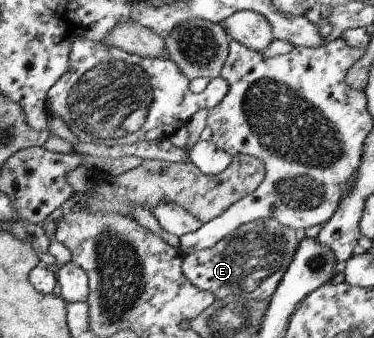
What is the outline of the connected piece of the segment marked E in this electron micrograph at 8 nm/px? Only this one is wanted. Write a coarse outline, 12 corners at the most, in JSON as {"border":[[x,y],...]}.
{"border":[[276,218],[242,224],[183,257],[215,299],[269,301],[301,235]]}

